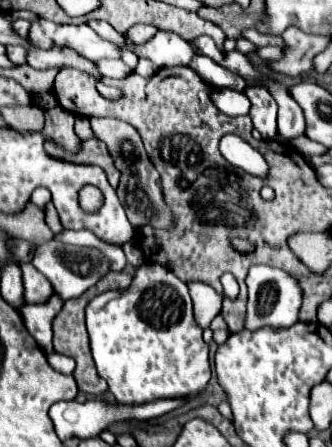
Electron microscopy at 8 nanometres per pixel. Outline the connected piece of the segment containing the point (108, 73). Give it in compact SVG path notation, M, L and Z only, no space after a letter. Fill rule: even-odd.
M97 59L95 65L97 65L97 71L101 77L123 79L131 73L131 67L127 67L121 59Z

